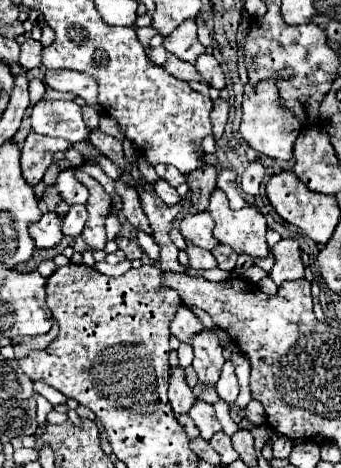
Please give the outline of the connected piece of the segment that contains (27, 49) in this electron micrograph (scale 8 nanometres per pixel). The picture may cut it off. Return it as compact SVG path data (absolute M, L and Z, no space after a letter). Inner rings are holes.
M27 38L23 44L21 44L21 56L19 56L19 62L23 68L27 70L33 70L33 68L39 68L41 66L41 42L33 40L33 38Z

